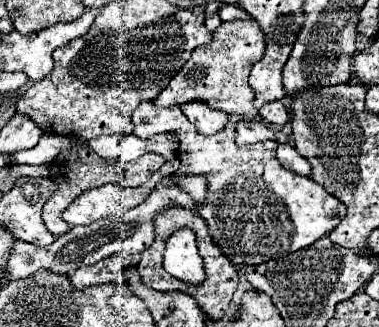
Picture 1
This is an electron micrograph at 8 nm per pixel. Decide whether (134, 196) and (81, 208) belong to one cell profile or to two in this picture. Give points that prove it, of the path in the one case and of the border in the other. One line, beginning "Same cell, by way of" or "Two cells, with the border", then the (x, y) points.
Same cell, by way of (85, 202)

